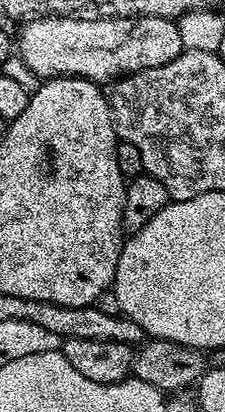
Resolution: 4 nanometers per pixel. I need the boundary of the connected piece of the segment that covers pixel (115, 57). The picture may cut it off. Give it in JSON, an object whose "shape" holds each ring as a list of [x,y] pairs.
{"shape":[[[33,17],[18,33],[18,57],[33,73],[36,79],[50,77],[85,77],[97,83],[115,82],[117,79],[136,73],[140,69],[162,67],[162,63],[170,63],[184,49],[180,38],[179,24],[171,17]]]}

